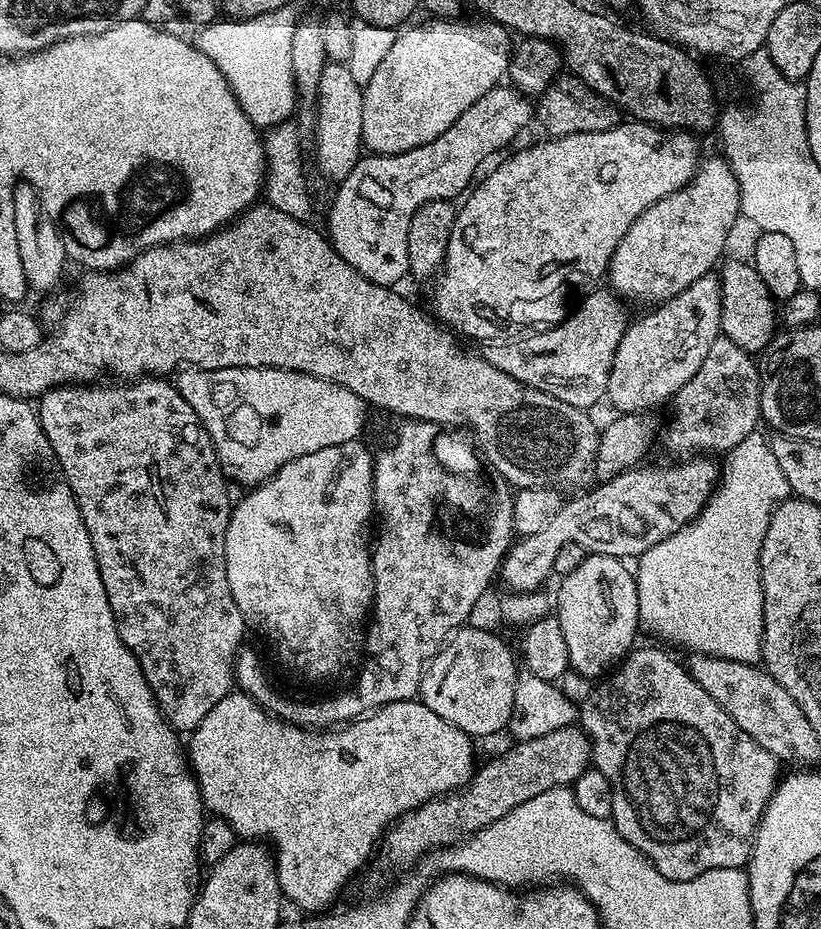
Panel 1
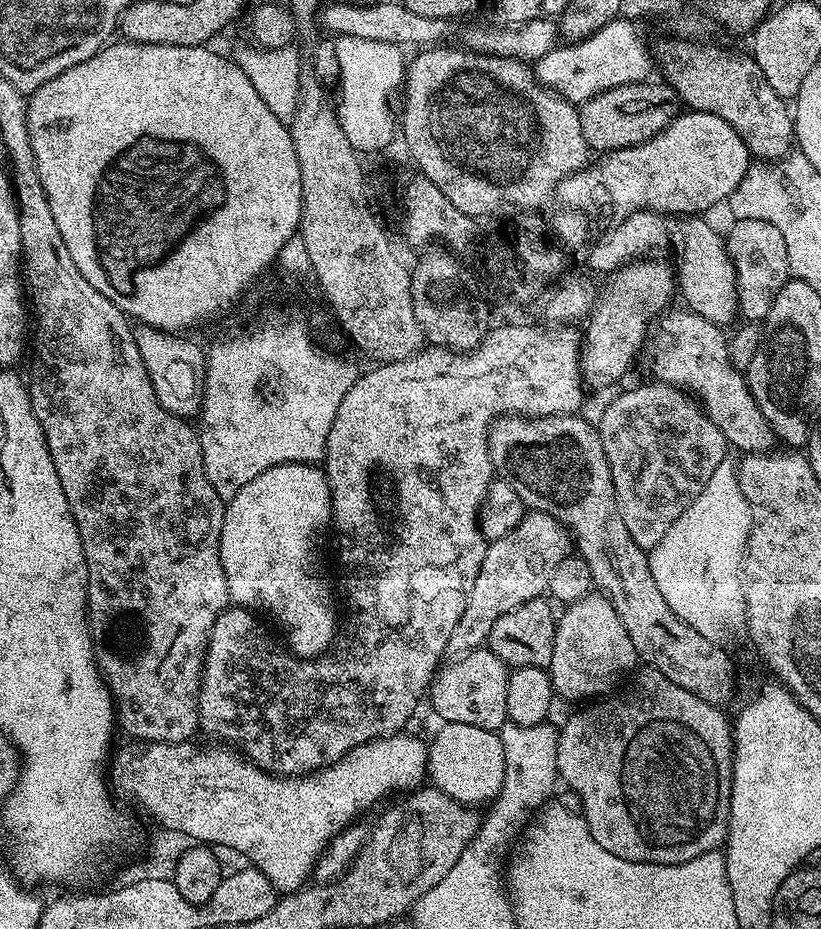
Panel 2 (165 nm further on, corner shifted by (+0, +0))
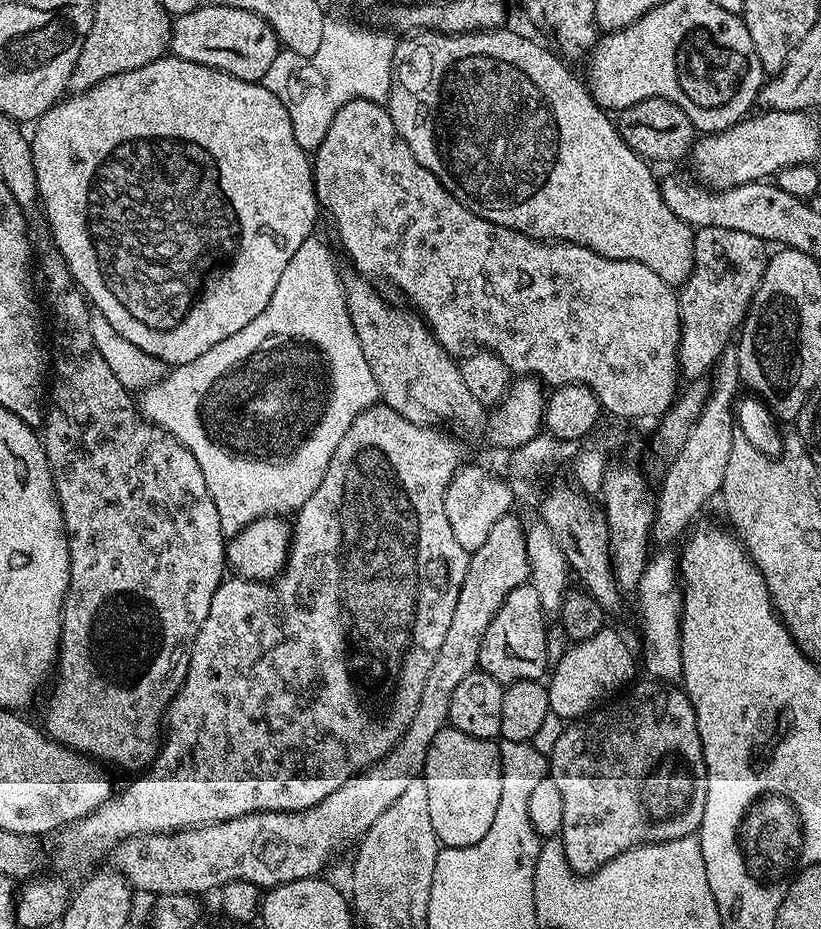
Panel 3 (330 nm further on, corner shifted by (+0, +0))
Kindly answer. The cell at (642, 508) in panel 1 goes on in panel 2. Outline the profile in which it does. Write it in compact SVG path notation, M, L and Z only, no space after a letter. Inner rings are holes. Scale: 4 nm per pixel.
M529 511L522 522L514 526L514 530L491 541L482 558L482 570L478 570L478 578L474 580L474 590L466 610L462 610L462 618L458 618L454 634L450 634L445 657L449 661L461 660L476 649L485 647L494 622L498 622L502 614L526 602L541 599L548 591L548 583L558 562L562 562L569 554L569 529L545 512Z

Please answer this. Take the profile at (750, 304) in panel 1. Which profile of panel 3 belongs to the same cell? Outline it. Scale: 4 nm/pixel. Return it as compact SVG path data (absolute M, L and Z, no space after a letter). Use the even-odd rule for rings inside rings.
M507 27L495 30L481 30L479 32L463 32L457 36L451 36L445 32L418 32L408 34L397 43L392 59L392 85L388 91L386 107L390 118L394 122L394 130L402 134L406 146L410 146L410 154L418 158L438 182L466 210L494 222L498 226L506 226L515 232L521 232L531 240L545 242L563 242L587 246L600 256L611 260L629 260L630 262L642 262L642 266L650 266L662 282L673 286L682 286L688 281L688 275L692 272L692 251L694 250L694 229L692 225L682 222L666 206L666 202L660 193L658 180L652 177L649 161L644 160L620 136L616 129L613 117L605 109L597 104L596 99L588 90L588 85L580 80L567 68L569 65L551 47L543 48L536 40L528 36L519 36L516 32L508 32Z

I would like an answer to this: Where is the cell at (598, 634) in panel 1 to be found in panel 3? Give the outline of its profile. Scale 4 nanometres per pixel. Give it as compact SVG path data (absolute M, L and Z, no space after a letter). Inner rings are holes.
M605 628L594 638L577 641L570 647L557 666L555 663L547 683L550 711L565 720L581 719L595 711L631 683L636 668L638 670L625 640L611 628Z

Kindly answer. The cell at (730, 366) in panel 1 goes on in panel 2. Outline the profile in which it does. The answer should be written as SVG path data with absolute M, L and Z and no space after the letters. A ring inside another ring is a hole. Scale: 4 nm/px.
M651 382L640 384L621 396L616 396L604 408L600 416L598 431L602 450L606 450L606 462L610 466L610 478L614 482L614 494L618 502L618 514L634 538L637 546L651 550L666 538L666 530L698 498L702 486L710 482L710 474L718 470L720 463L729 455L727 438L714 426L703 407L687 391L672 388L669 384Z

